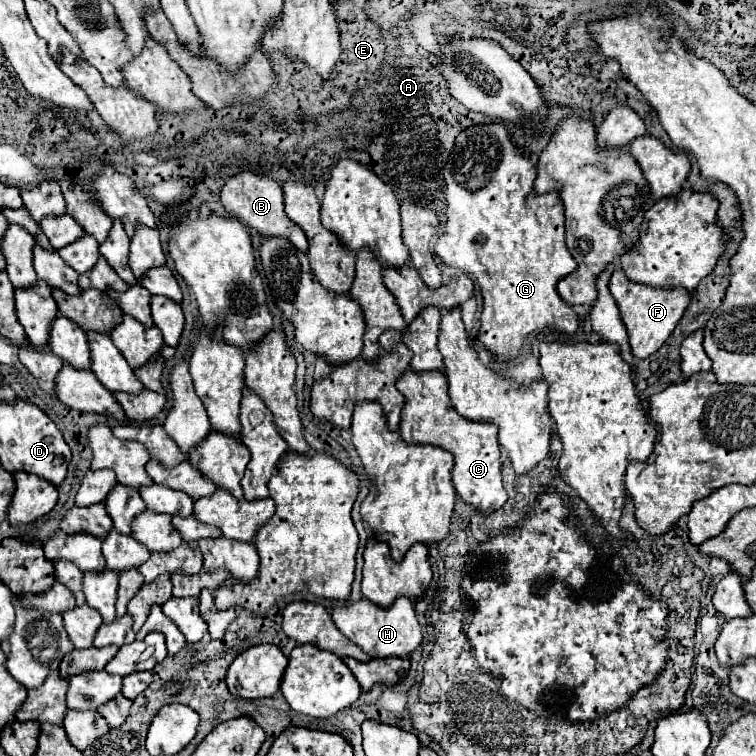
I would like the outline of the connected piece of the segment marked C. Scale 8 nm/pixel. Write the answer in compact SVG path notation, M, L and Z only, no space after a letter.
M406 371L398 379L396 389L406 397L400 423L402 439L406 443L434 445L450 451L454 455L452 483L460 499L484 515L502 509L508 497L500 477L498 429L492 423L474 423L456 413L456 409L450 405L448 381L444 373L424 371L424 375L414 375L414 371Z

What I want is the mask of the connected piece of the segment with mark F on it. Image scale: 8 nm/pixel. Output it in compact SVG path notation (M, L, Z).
M616 267L616 271L612 273L608 287L620 307L620 315L626 325L628 337L630 337L632 355L638 359L646 359L660 349L660 345L670 337L670 333L678 325L678 321L682 319L682 313L686 311L686 307L690 303L688 291L684 291L680 287L678 289L654 289L654 287L644 287L644 285L632 283L626 279L626 275L620 267Z

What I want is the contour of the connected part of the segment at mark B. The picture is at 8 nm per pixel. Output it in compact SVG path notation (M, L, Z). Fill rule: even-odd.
M242 171L222 187L220 201L232 217L242 221L246 227L256 229L260 235L264 235L264 237L284 237L298 251L302 251L302 253L308 251L308 239L306 239L304 231L300 231L300 227L296 227L296 223L292 223L284 213L284 193L282 193L282 185L278 185L276 181L272 181L268 177L254 175L252 171Z

